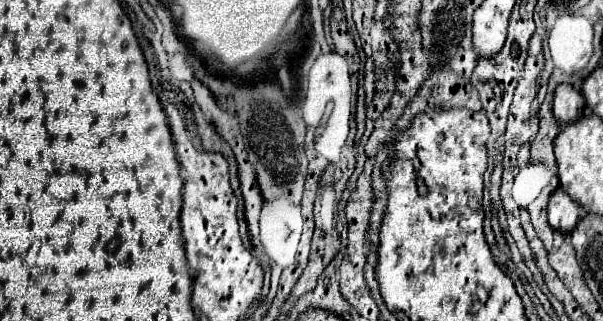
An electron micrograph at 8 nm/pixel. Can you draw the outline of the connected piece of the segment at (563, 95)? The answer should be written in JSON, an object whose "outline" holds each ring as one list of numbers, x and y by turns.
{"outline":[[560,84,554,94,554,116,560,122,574,122,584,114,586,102,582,92,578,92,572,84]]}

